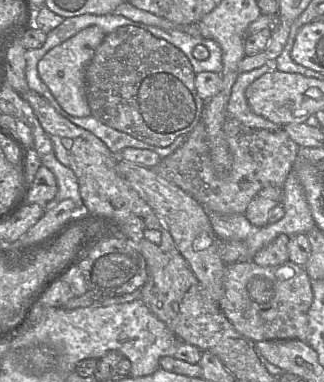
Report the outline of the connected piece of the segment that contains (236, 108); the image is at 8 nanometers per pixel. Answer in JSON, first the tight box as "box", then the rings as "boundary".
{"box":[227,61,282,132],"boundary":[[[275,61],[268,62],[260,68],[249,72],[239,73],[232,87],[230,99],[227,104],[228,117],[233,117],[243,125],[253,129],[277,132],[282,128],[281,126],[255,114],[250,108],[246,98],[246,90],[248,86],[261,76],[273,71],[276,71]]]}

